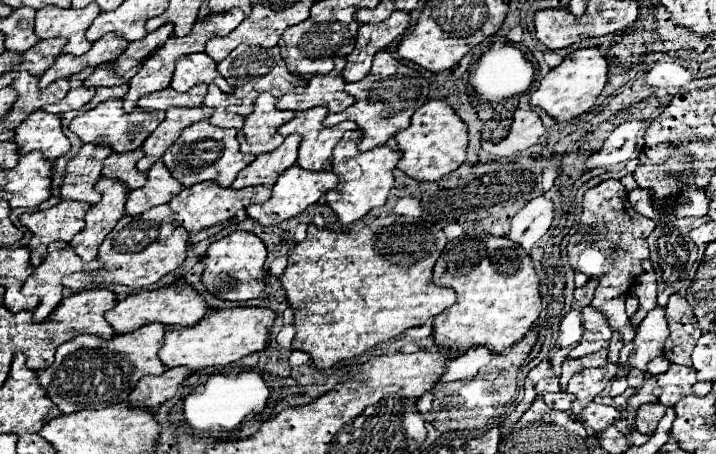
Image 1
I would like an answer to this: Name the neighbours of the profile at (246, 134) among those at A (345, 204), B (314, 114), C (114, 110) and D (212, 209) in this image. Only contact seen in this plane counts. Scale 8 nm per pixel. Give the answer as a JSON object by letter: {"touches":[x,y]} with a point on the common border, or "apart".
{"A":"apart","B":{"touches":[282,125]},"C":"apart","D":"apart"}

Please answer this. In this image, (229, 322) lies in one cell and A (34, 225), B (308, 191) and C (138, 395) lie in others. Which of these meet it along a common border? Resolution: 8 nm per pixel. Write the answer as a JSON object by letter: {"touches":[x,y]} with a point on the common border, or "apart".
{"A":"apart","B":"apart","C":{"touches":[185,368]}}

